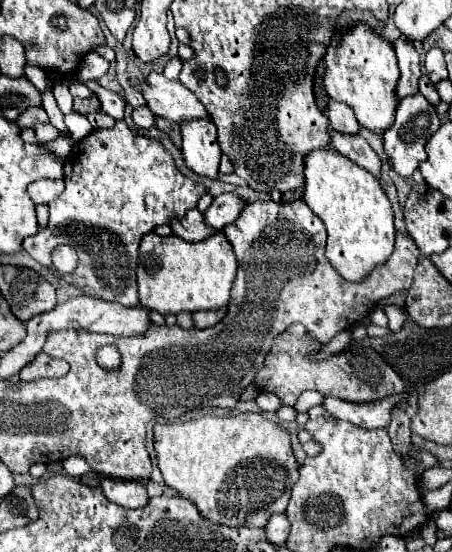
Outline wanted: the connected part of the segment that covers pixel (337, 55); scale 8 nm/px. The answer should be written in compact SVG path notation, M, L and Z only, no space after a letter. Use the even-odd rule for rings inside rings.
M358 24L352 30L342 32L340 38L330 44L324 56L324 64L324 88L328 96L336 102L348 104L354 110L362 128L382 136L388 126L392 126L396 108L400 104L396 96L400 70L392 44L380 32L370 30L366 24Z

